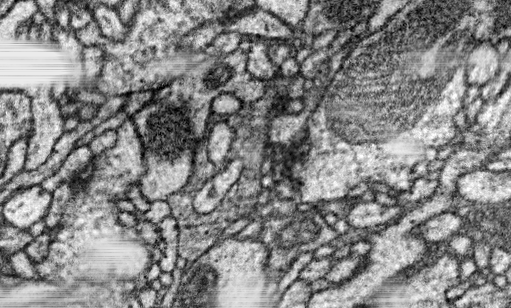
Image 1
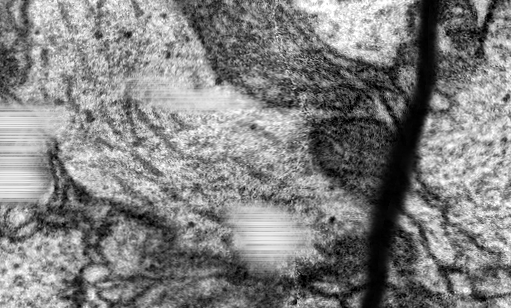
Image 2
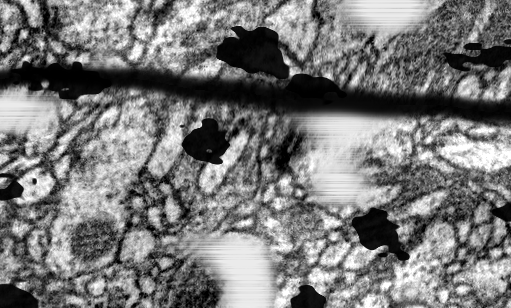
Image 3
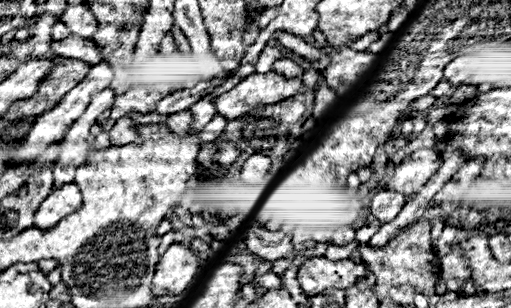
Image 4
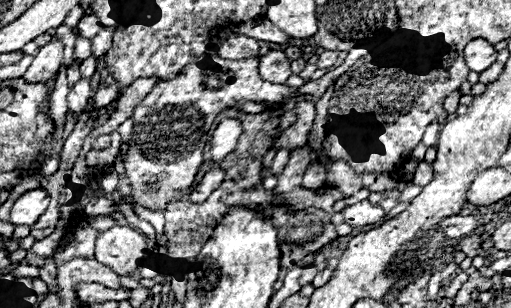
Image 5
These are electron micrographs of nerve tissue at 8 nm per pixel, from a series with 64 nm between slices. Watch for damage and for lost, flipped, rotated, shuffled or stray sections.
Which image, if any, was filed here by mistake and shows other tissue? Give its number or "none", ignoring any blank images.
2

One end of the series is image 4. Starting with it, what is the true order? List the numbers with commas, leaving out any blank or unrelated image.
4, 3, 1, 5

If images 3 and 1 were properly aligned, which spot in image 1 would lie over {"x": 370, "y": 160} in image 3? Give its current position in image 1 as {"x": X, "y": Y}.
{"x": 371, "y": 182}

